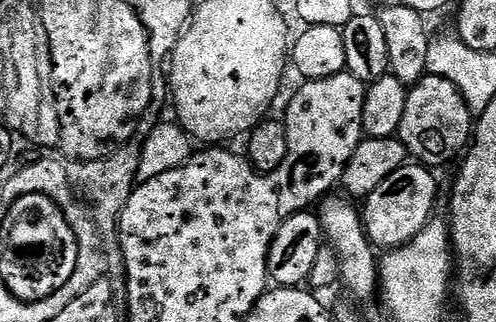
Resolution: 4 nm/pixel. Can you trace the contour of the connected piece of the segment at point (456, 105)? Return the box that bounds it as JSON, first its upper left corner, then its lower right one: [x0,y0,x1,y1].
[396,74,475,166]

